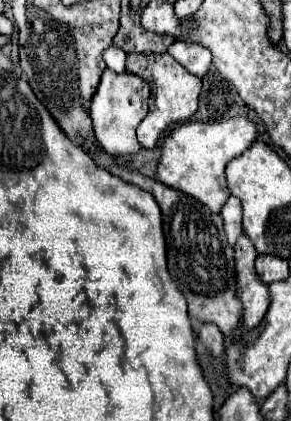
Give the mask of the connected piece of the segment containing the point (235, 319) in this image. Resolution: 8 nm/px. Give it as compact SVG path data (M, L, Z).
M89 145L87 151L93 155L97 165L109 169L113 175L129 181L131 185L137 185L137 187L149 191L157 199L157 203L163 211L163 231L165 231L165 239L167 239L169 273L189 303L189 315L193 315L201 323L215 323L225 335L233 335L233 331L241 323L243 307L235 295L235 285L237 285L235 251L229 247L229 243L225 243L221 215L211 213L209 207L199 203L197 199L185 195L183 191L163 185L157 179L143 177L141 173L137 173L133 169L115 165L113 157L105 155L103 151L97 151L93 145Z

